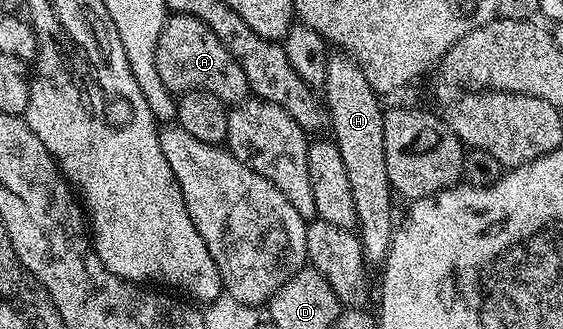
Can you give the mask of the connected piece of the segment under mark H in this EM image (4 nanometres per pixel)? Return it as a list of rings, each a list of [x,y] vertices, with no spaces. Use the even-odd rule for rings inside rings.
[[[342,53],[327,56],[321,98],[327,104],[331,118],[330,138],[341,153],[341,161],[345,161],[345,173],[354,201],[357,234],[362,241],[363,255],[368,264],[382,264],[387,258],[395,232],[392,205],[395,197],[389,173],[385,173],[384,104],[379,104],[380,96],[369,85],[369,81],[365,81],[365,73],[361,73],[359,66]]]

